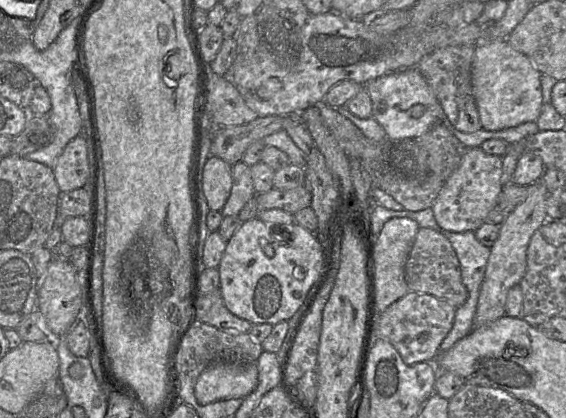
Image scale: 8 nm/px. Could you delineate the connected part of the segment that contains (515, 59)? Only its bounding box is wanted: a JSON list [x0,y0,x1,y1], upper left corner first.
[472,39,543,131]

